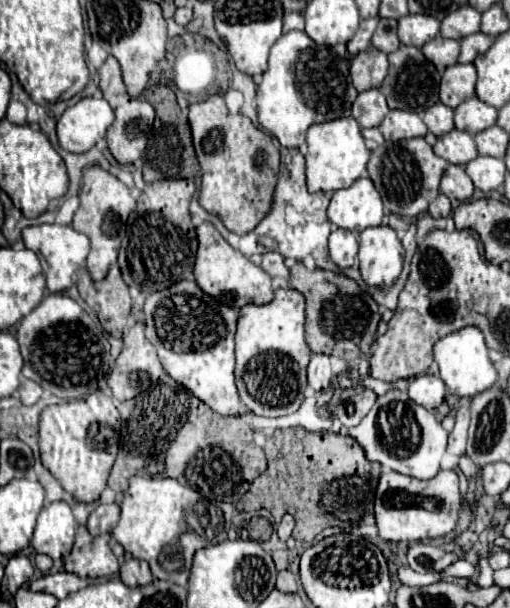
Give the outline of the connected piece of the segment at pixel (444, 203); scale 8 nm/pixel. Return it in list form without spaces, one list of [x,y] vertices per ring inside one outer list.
[[[439,194],[431,204],[429,204],[429,214],[433,218],[445,218],[451,214],[451,202],[445,194]]]

